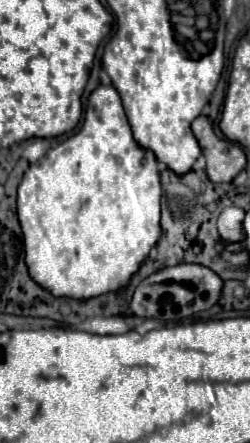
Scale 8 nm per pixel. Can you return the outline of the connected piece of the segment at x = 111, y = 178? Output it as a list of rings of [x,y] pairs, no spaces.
[[[98,85],[86,103],[86,113],[84,113],[84,123],[80,127],[78,133],[74,133],[72,137],[64,139],[62,143],[58,143],[56,147],[48,149],[46,155],[42,159],[38,159],[36,163],[32,163],[28,167],[28,171],[22,177],[22,183],[18,187],[18,219],[20,225],[24,229],[24,249],[26,249],[26,265],[28,271],[32,275],[32,279],[36,283],[40,283],[44,289],[48,289],[52,295],[56,297],[74,297],[74,299],[90,299],[90,297],[98,297],[102,293],[108,291],[116,291],[120,287],[124,287],[130,277],[138,271],[140,263],[148,257],[150,247],[158,241],[160,237],[160,199],[162,199],[162,189],[160,189],[160,173],[158,173],[158,161],[154,157],[154,153],[142,145],[136,143],[136,139],[132,137],[130,125],[126,121],[124,115],[124,107],[120,101],[118,91],[112,85]]]

